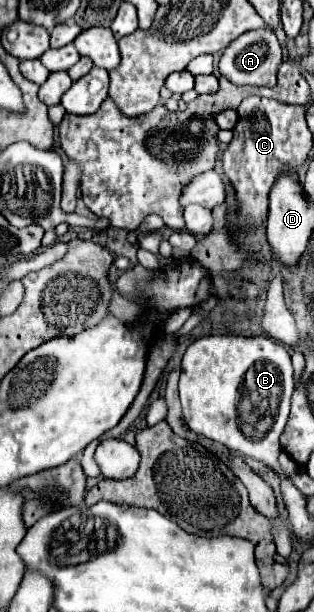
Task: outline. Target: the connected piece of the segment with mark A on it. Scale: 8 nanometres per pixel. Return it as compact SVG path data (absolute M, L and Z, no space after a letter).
M254 29L246 31L238 39L234 39L220 59L220 73L234 85L264 85L274 87L276 85L276 73L282 63L282 49L276 39L276 35L270 29Z

